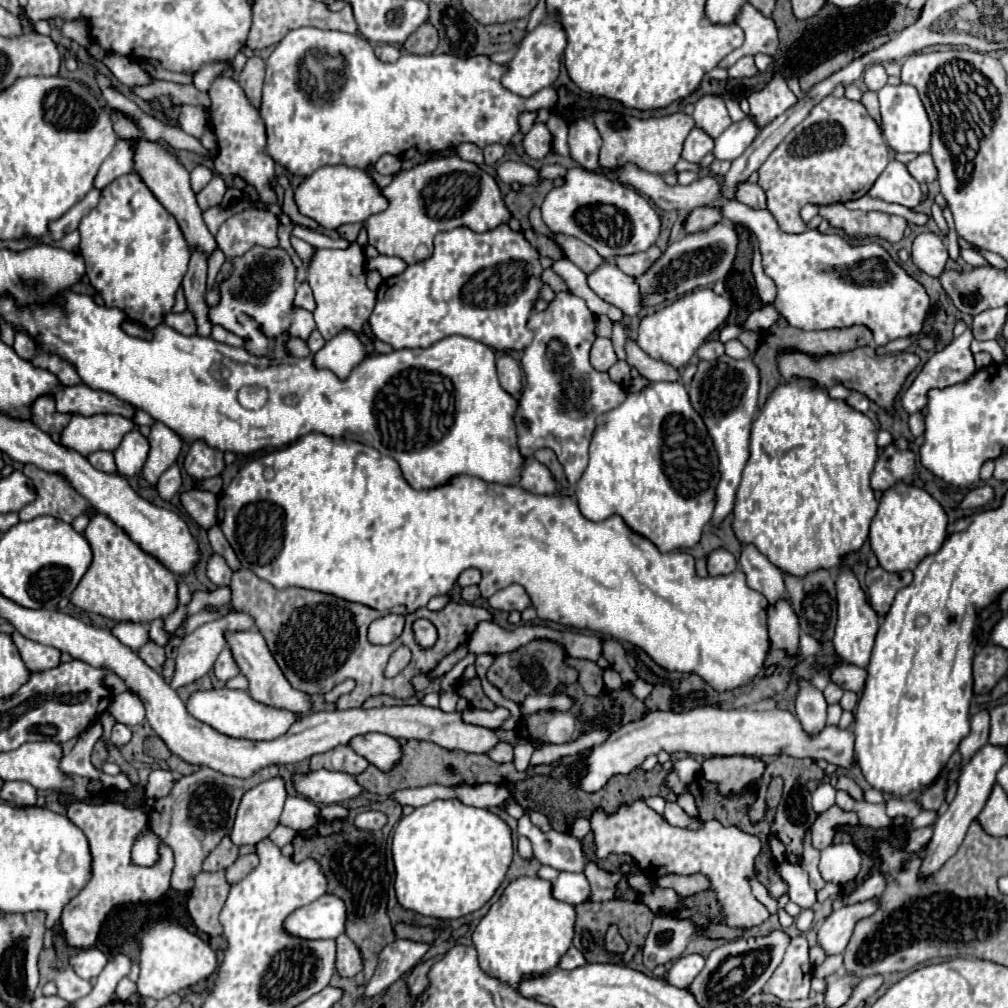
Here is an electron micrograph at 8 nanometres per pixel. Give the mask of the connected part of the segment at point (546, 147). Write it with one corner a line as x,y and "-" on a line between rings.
536,123
522,141
522,147
526,151
528,157
532,159
544,159
550,149
552,149
552,133
548,131
548,127
544,123

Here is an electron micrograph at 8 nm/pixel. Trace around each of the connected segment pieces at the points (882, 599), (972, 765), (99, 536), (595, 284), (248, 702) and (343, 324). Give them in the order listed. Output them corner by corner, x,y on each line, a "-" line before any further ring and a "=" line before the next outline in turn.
882,567
870,569
866,575
866,587
868,587
868,601
876,609
880,617
884,617
894,601
894,595
910,585
912,571
900,571
900,573
888,573
=
984,745
968,765
964,765
961,769
961,755
959,751
952,753
952,757
948,759
945,766
946,769
954,769
958,767
961,775
958,779
958,793
954,797
954,801
948,805
948,811
934,823
934,837
926,849
926,855
922,859
920,865
920,879
926,879
928,873
936,873
936,869
942,869
944,863
952,857
952,853
956,853
956,849
960,849
960,841
964,841
964,833
968,833
968,825
972,825
972,821
978,817
978,813
982,811
990,789
996,781
996,773
998,769
1004,765
1006,761
1006,747
992,747
992,745
=
94,513
82,535
90,543
94,559
72,593
76,607
106,615
114,621
138,621
144,625
158,617
168,617
176,609
176,575
168,573
156,557
148,557
148,553
144,553
124,529
108,521
104,513
=
604,261
592,273
586,275
588,287
604,301
620,307
624,315
636,315
640,311
638,287
632,277
624,275
614,263
=
228,687
198,691
188,699
186,707
192,717
210,725
218,733
224,733
228,737
250,739
250,741
274,741
276,737
282,737
284,733
288,733
288,729
302,719
302,717
296,717
296,713
288,713
288,709
272,709
264,703
258,703
256,699
250,697
248,691
228,689
=
356,241
350,243
346,249
318,249
310,265
308,281
316,299
314,321
322,337
330,341
332,337
336,337
336,333
340,333
340,329
352,329
354,333
360,333
360,339
364,341
364,345
368,345
368,353
374,353
372,337
362,331
376,305
376,293
370,291
366,285
364,265
366,265
366,255

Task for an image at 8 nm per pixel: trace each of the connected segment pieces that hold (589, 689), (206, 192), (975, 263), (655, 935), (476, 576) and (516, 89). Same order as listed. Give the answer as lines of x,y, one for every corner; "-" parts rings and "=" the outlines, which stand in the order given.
566,657
564,661
568,667
574,667
578,671
578,683
582,685
586,695
598,695
604,689
602,669
596,663
584,661
584,659
574,659
574,657
=
214,175
214,179
212,179
200,193
196,193
198,207
200,207
202,211
206,211
206,209
210,209
210,207
220,205
224,193
226,193
226,183
222,181
222,177
=
960,249
960,257
962,257
968,265
972,265
972,267
984,267
984,265
988,265
988,261
986,261
980,253
976,253
976,251
972,251
972,249
=
676,915
654,917
652,929
646,937
646,945
642,949
644,965
652,971
656,965
664,965
672,959
678,959
696,929
698,927
692,919
678,919
=
466,569
458,577
460,587
468,587
468,585
476,585
476,583
480,583
480,571
478,569
=
546,15
546,19
532,33
526,35
516,57
508,63
508,73
502,77
502,85
522,97
534,95
536,91
552,85
558,77
560,57
564,53
564,47
566,47
566,33
562,31
560,23
554,17

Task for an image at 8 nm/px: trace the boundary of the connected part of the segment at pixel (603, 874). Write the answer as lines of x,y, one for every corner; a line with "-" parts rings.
588,863
584,869
584,875
588,877
590,887
592,887
590,901
612,901
616,897
616,885
624,877
618,871
616,873
604,871
596,863

